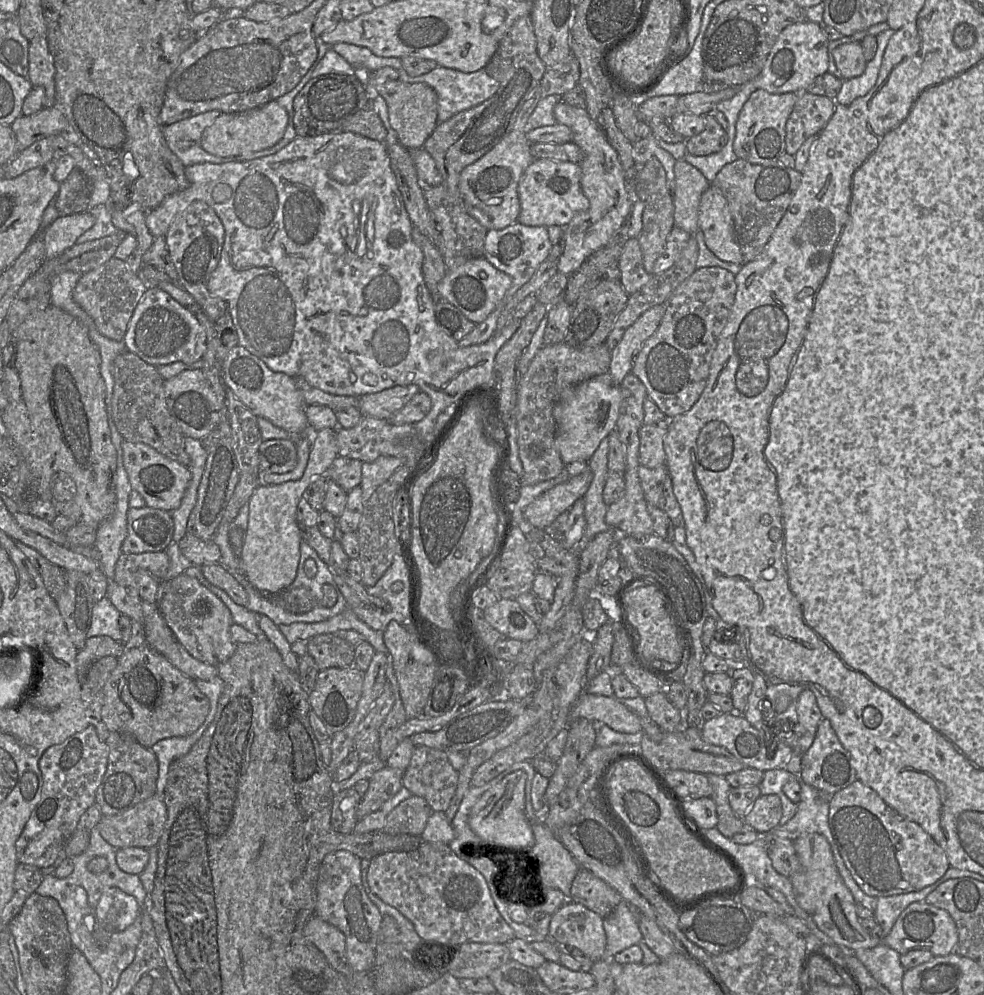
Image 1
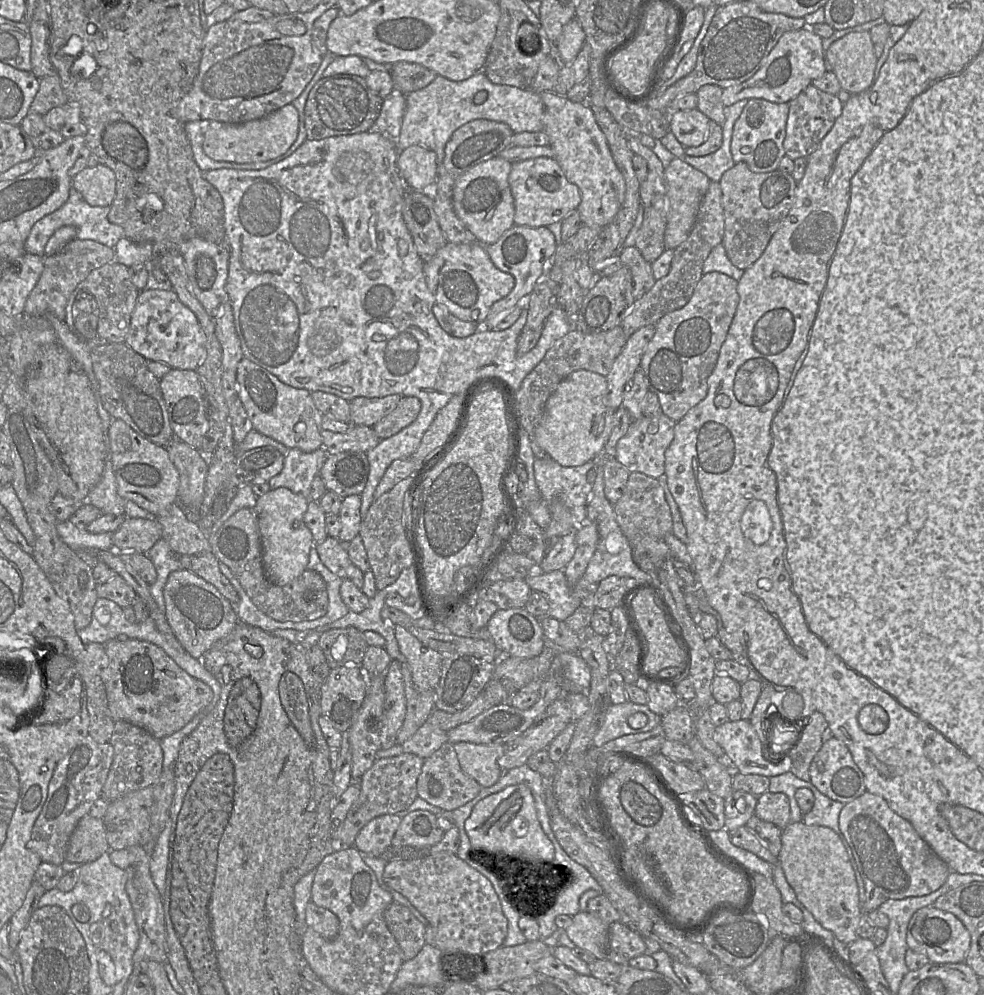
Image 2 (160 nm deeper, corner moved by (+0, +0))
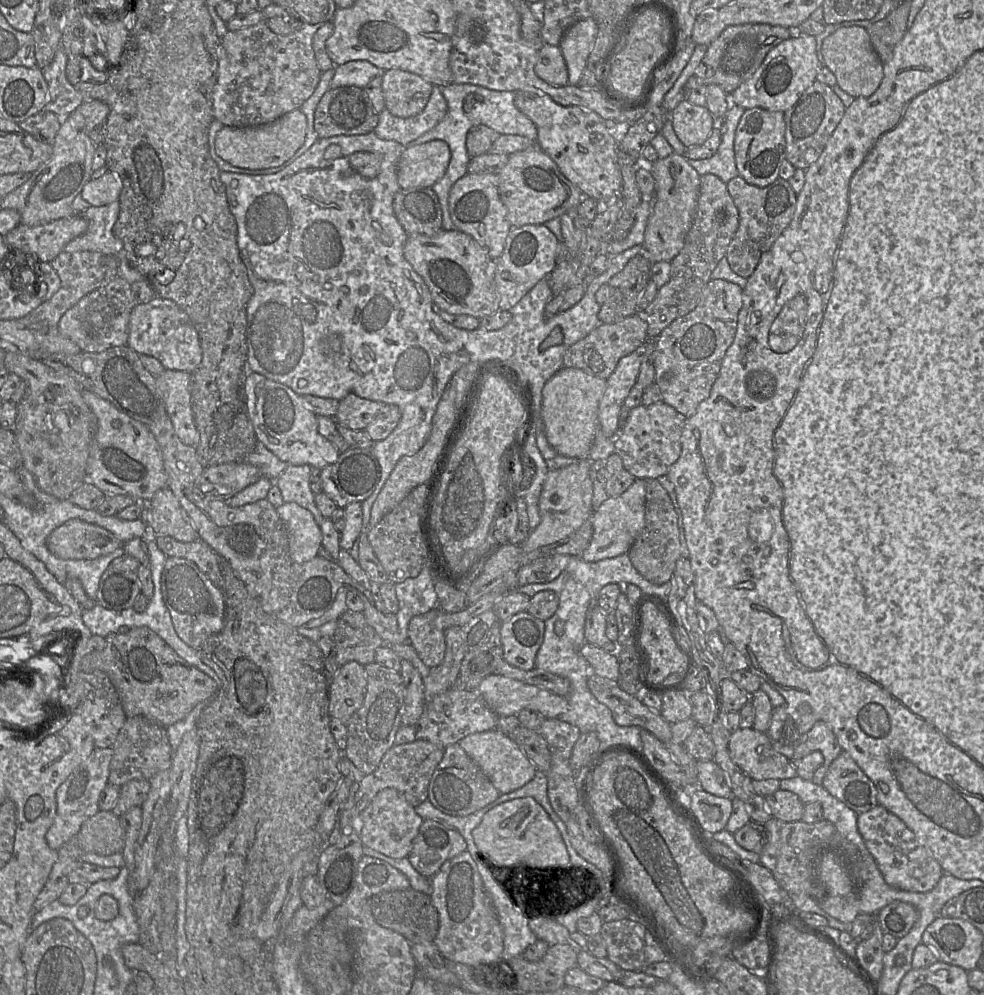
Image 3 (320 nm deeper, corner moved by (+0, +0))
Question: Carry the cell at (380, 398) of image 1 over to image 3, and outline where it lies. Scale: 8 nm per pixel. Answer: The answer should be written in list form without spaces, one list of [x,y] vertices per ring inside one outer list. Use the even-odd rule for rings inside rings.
[[[348,394],[339,401],[338,411],[334,417],[337,424],[352,430],[365,428],[383,412],[385,404]]]

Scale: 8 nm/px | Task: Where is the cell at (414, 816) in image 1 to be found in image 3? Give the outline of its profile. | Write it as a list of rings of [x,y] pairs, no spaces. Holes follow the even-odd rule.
[[[423,819],[407,859],[420,874],[432,878],[447,860],[467,851],[461,834],[434,819]]]

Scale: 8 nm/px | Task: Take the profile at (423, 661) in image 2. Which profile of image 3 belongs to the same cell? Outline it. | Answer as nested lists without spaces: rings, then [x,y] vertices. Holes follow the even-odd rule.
[[[438,607],[411,619],[407,629],[408,642],[430,669],[440,665],[445,656],[445,631],[435,626],[435,619],[443,612]]]

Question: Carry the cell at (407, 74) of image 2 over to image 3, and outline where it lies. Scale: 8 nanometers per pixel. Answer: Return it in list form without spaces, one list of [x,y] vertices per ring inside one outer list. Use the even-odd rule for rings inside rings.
[[[401,69],[382,73],[385,108],[401,118],[420,114],[426,107],[434,85],[419,75]]]

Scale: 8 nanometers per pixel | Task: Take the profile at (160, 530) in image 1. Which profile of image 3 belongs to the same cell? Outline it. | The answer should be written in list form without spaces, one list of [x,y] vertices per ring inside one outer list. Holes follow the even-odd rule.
[[[71,519],[56,528],[46,545],[52,554],[64,560],[94,559],[124,546],[110,531],[79,519]]]

